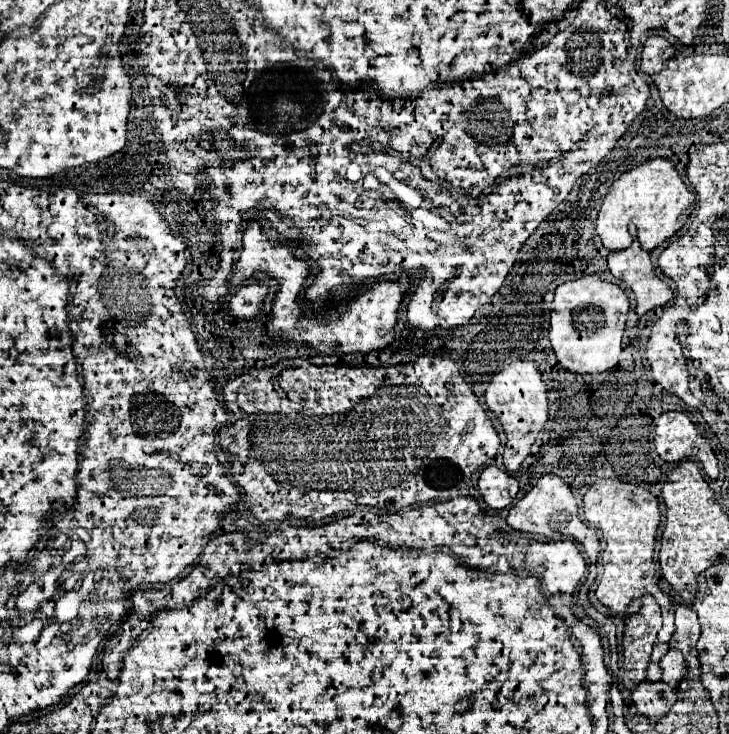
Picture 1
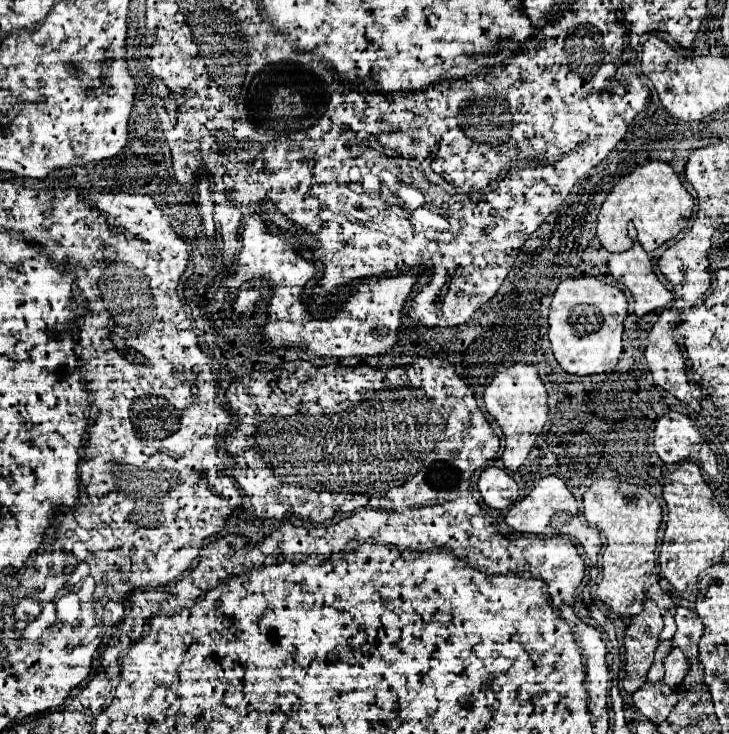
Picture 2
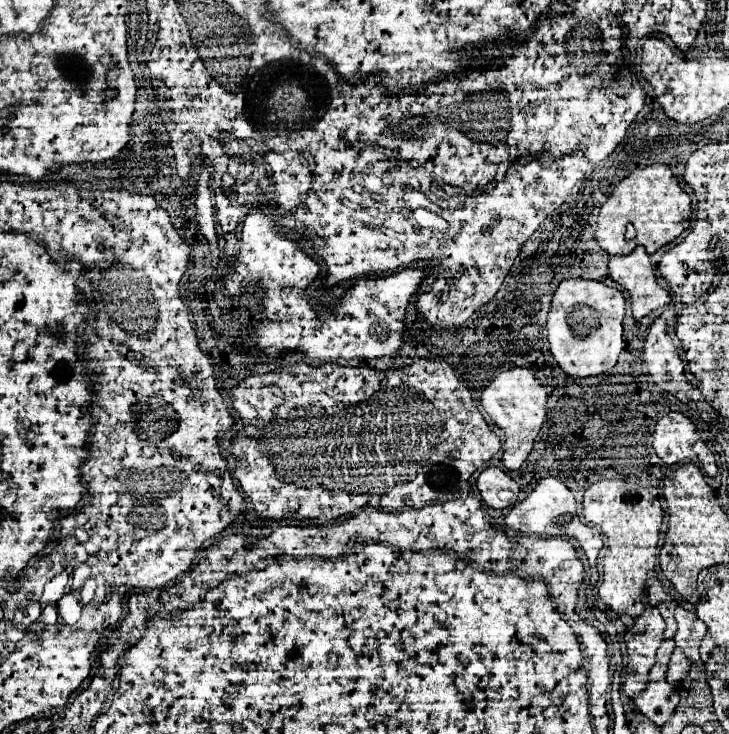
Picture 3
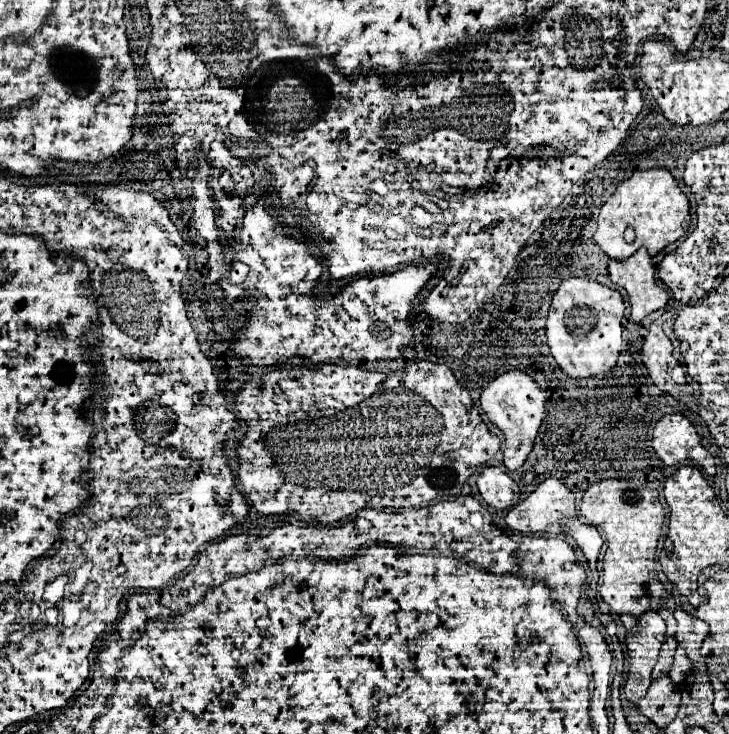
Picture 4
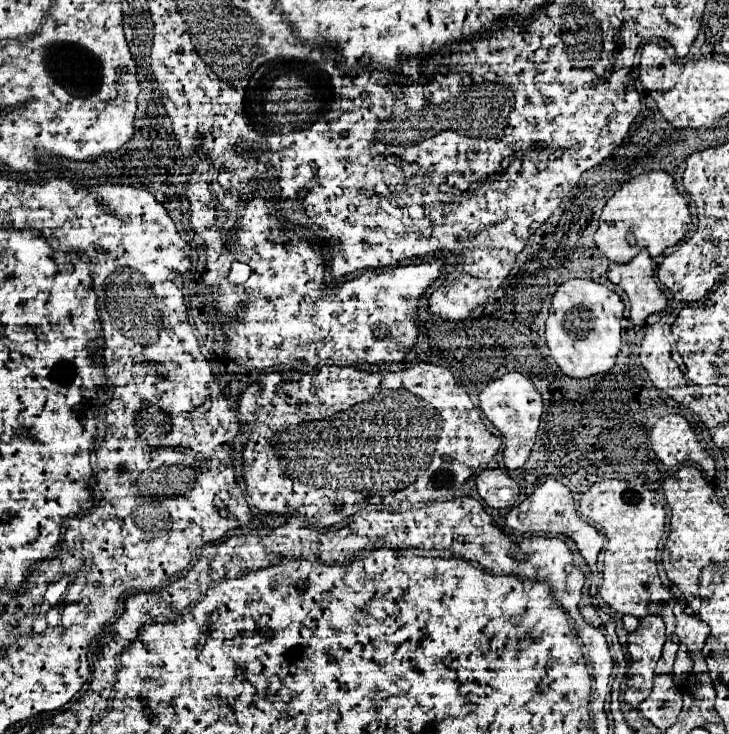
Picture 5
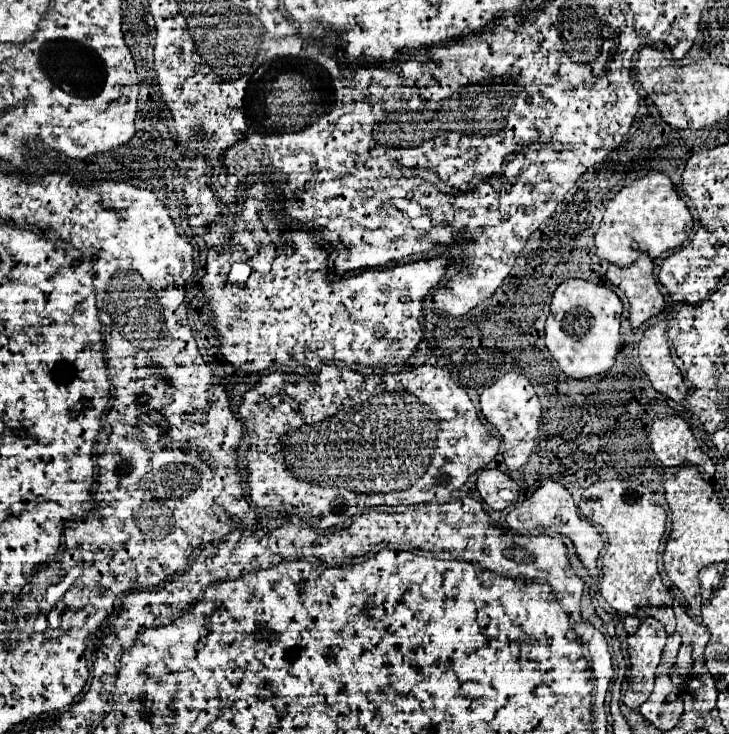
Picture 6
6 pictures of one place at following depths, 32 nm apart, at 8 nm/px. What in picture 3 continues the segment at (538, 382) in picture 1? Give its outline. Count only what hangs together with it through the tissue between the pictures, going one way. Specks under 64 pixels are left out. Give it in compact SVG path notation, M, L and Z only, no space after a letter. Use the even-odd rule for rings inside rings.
M512 368L510 374L500 374L490 386L484 388L480 396L484 412L492 422L504 432L504 466L508 470L518 470L534 446L534 438L546 420L546 388L532 376L528 368Z

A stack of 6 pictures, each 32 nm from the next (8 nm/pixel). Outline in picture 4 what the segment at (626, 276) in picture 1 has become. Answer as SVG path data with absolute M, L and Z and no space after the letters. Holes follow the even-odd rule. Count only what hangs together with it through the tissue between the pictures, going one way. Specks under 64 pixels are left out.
M640 248L628 260L612 260L608 266L610 280L624 288L630 298L632 320L640 324L650 312L668 304L668 294L656 282L656 270L652 258Z

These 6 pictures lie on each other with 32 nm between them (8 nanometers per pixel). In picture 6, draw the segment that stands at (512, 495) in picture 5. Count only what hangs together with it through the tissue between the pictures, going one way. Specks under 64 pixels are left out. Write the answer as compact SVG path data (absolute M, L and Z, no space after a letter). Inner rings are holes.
M482 470L476 488L492 510L504 510L518 500L518 484L500 470Z

